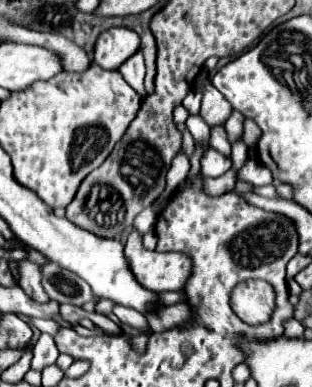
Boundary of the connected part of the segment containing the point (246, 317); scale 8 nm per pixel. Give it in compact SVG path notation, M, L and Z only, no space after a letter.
M265 280L239 282L231 292L233 312L251 326L265 324L275 310L275 290Z

